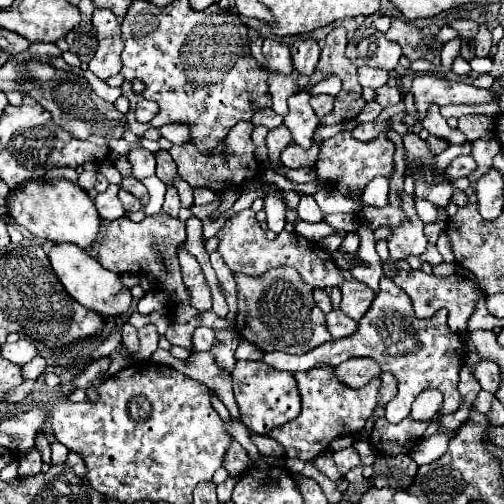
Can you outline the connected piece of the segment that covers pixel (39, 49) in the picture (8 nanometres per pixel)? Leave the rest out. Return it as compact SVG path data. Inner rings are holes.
M35 42L27 50L31 56L61 56L61 50L51 42Z

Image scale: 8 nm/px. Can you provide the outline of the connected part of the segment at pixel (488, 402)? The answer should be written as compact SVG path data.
M481 390L479 396L477 396L477 400L475 400L475 404L473 404L473 408L475 408L477 412L481 412L481 414L489 414L494 399L494 394Z

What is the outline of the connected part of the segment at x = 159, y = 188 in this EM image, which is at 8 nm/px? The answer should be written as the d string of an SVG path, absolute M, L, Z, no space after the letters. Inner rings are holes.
M151 176L151 178L145 178L143 180L145 188L149 190L149 202L144 207L144 212L147 216L153 216L153 214L159 214L162 209L162 205L165 197L165 190L167 190L167 184L161 182L157 176Z

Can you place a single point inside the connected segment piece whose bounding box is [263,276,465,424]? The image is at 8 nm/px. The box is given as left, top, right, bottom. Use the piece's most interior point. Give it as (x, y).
(435, 363)

